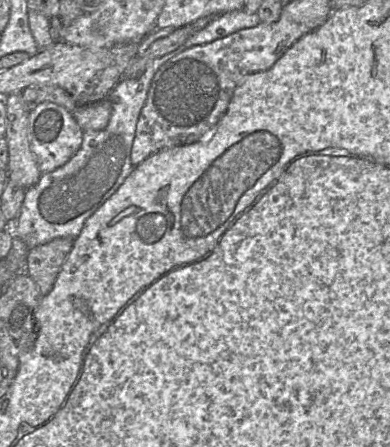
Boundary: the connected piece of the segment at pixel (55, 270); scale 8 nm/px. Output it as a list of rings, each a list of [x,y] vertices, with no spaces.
[[[68,237],[55,238],[29,251],[26,273],[36,282],[42,295],[52,290],[74,240]]]

